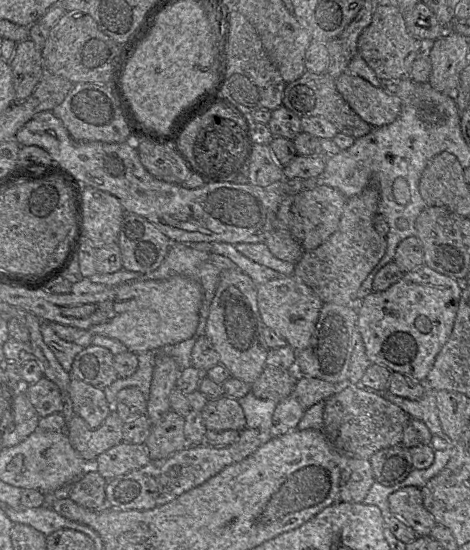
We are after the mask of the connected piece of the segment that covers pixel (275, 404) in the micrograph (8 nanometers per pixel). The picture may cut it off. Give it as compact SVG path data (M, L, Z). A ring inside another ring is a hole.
M248 394L238 400L245 417L246 429L249 432L260 433L260 445L263 441L268 440L269 437L278 437L271 436L271 423L279 407L279 401L280 400L263 399L251 394Z

